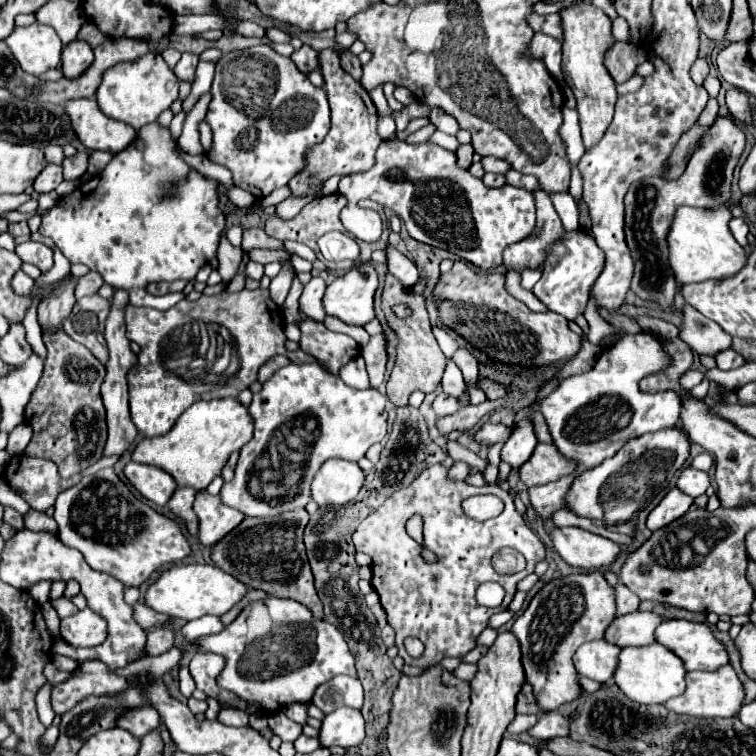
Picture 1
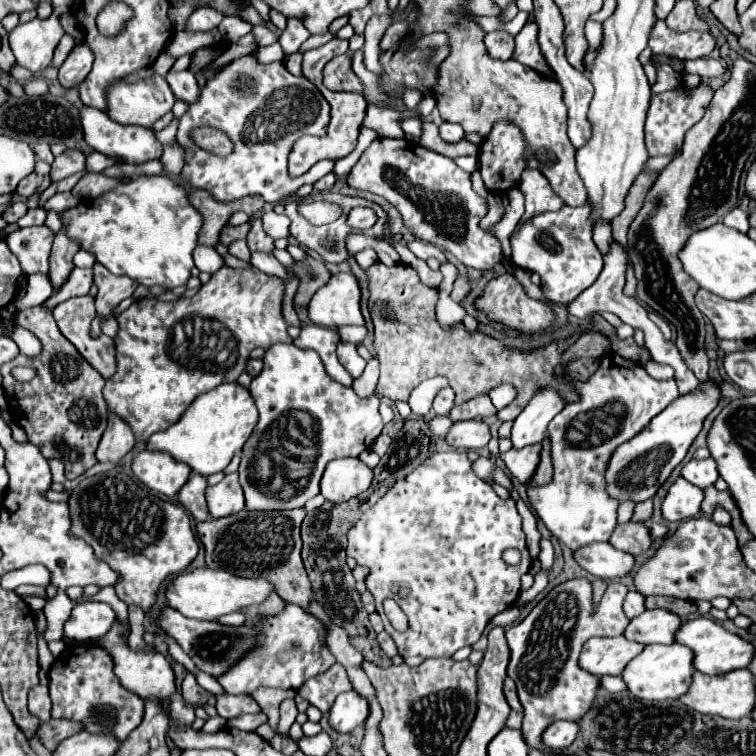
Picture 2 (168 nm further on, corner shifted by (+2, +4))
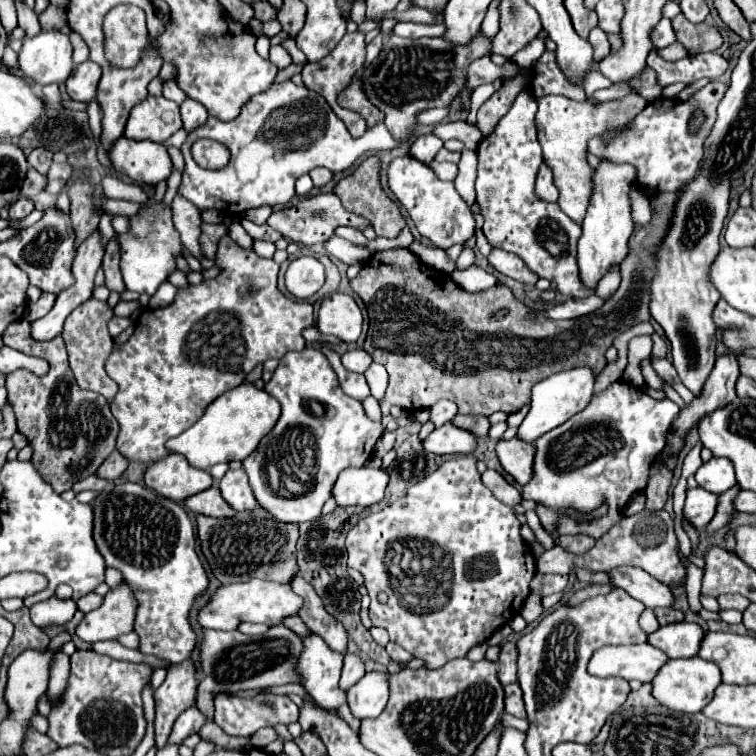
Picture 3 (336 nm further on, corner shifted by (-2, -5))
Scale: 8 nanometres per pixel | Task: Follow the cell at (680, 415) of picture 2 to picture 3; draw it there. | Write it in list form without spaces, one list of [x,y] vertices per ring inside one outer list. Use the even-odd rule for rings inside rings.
[[[734,353],[720,355],[716,359],[716,365],[702,389],[702,395],[694,399],[686,409],[680,411],[676,421],[672,423],[672,431],[666,435],[670,449],[680,451],[684,445],[684,437],[692,425],[696,425],[696,419],[704,417],[704,413],[710,413],[712,409],[728,405],[736,397],[736,381],[740,377],[740,365],[738,357]]]

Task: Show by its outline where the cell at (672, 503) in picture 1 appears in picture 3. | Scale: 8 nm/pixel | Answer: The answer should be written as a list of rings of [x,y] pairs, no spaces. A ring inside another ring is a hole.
[[[702,487],[688,489],[686,505],[684,505],[684,517],[694,527],[704,529],[704,525],[708,525],[716,513],[716,503],[718,503],[718,495],[710,493]]]

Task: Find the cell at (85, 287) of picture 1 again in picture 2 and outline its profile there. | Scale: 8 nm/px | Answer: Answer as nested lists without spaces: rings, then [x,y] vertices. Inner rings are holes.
[[[74,268],[72,276],[64,282],[64,286],[58,292],[54,292],[46,300],[44,306],[48,306],[52,310],[56,304],[60,304],[60,302],[64,302],[64,300],[68,300],[72,296],[84,296],[84,294],[90,292],[92,284],[94,284],[94,274],[92,274],[90,268]]]

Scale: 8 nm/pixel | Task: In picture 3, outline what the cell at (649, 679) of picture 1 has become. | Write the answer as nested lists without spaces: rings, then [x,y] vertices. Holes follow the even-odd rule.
[[[696,655],[690,659],[670,659],[668,665],[664,665],[664,669],[660,669],[656,679],[652,681],[652,687],[654,687],[652,693],[664,707],[672,711],[698,713],[712,701],[716,685],[720,683],[722,683],[722,675],[718,665]]]

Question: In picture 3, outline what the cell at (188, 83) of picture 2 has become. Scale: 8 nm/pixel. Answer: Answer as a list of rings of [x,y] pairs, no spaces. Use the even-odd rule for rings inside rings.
[[[184,101],[180,105],[180,113],[182,113],[182,121],[184,121],[184,129],[186,133],[196,131],[198,127],[202,127],[208,119],[208,113],[204,109],[204,105],[200,105],[198,101]]]

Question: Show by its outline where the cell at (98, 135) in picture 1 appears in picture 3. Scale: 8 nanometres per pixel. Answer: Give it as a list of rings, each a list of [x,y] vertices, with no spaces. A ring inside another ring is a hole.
[[[120,137],[110,157],[114,169],[138,185],[158,185],[172,173],[172,161],[164,145],[154,141],[128,141]]]

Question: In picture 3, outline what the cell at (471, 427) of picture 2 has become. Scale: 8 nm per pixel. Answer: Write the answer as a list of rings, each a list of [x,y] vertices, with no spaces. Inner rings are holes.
[[[448,423],[448,425],[434,429],[422,441],[422,445],[428,453],[436,453],[436,455],[458,455],[458,453],[466,455],[476,449],[476,437],[472,437],[472,433]]]

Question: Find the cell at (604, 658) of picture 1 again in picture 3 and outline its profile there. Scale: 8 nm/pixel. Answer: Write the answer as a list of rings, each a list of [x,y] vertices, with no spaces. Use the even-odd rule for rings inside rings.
[[[650,643],[630,647],[610,645],[592,655],[588,673],[598,677],[624,677],[626,681],[638,679],[644,683],[652,681],[666,661],[668,655]]]

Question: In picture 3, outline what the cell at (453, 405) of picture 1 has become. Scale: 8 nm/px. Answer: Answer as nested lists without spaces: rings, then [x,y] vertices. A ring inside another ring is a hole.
[[[438,401],[436,405],[430,407],[430,421],[436,425],[436,427],[442,427],[444,423],[448,423],[454,415],[458,413],[456,405],[452,401]]]

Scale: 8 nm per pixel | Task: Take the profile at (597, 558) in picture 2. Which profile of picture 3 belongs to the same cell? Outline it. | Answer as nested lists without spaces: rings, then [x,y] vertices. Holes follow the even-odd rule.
[[[620,567],[610,573],[612,583],[616,587],[622,587],[630,597],[642,601],[646,607],[672,607],[674,595],[668,585],[660,583],[652,575],[648,575],[642,569],[636,567]]]

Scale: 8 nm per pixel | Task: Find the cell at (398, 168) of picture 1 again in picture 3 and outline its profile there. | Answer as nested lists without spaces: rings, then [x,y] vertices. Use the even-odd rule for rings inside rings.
[[[396,157],[388,167],[388,185],[398,201],[406,207],[420,235],[428,237],[434,247],[448,249],[456,243],[466,243],[474,235],[474,217],[452,183],[440,181],[432,169],[414,157]]]

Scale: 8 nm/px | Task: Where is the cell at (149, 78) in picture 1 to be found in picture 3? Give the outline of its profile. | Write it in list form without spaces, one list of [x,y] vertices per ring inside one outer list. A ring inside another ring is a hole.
[[[146,97],[128,117],[124,135],[136,141],[154,141],[164,143],[182,127],[180,109],[174,101],[164,97]]]

